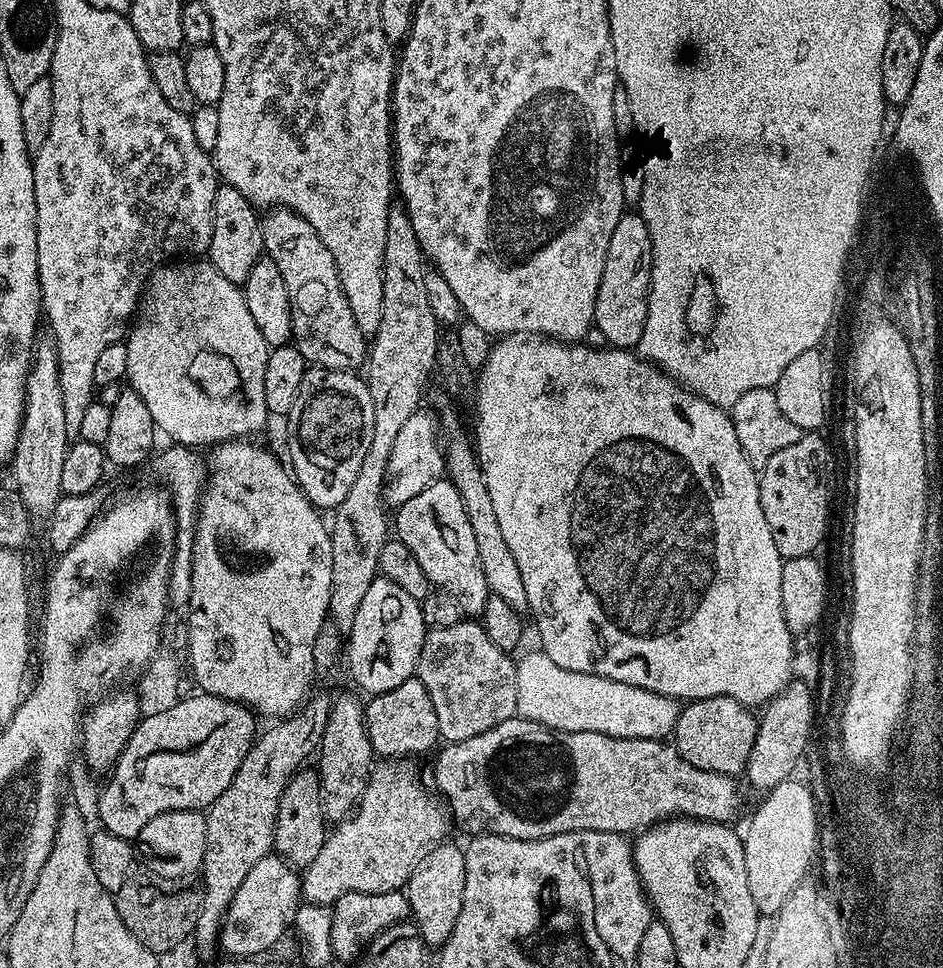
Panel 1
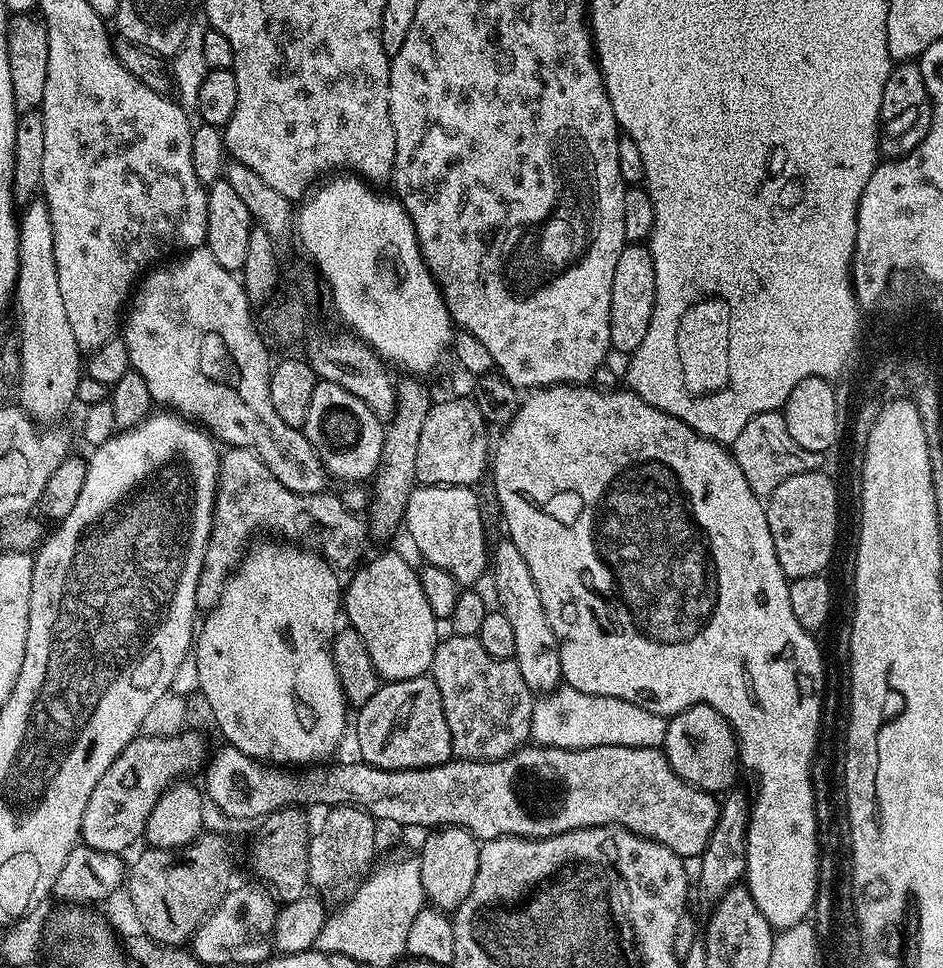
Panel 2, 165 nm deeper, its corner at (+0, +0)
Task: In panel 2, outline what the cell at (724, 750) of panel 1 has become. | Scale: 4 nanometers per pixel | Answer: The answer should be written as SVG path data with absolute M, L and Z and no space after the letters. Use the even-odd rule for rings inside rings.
M703 702L682 710L668 720L662 751L672 769L686 783L713 794L727 793L735 785L732 783L736 780L736 771L741 771L742 768L740 745L736 742L728 720L718 710Z

